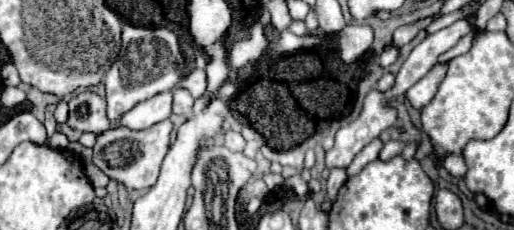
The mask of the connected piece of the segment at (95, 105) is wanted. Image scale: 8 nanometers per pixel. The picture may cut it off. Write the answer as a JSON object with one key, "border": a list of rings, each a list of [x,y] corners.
{"border":[[[80,92],[68,102],[68,106],[68,126],[80,132],[94,134],[102,134],[104,130],[108,130],[110,120],[106,118],[106,100],[96,92]]]}

